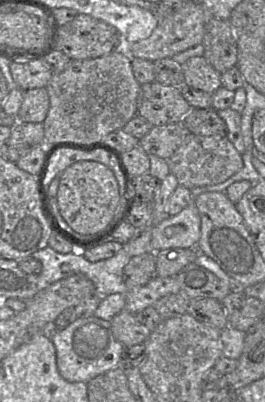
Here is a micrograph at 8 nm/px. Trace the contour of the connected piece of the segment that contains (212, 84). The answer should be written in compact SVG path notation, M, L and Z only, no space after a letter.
M204 56L191 57L182 67L185 85L208 94L214 94L222 87L221 73Z

